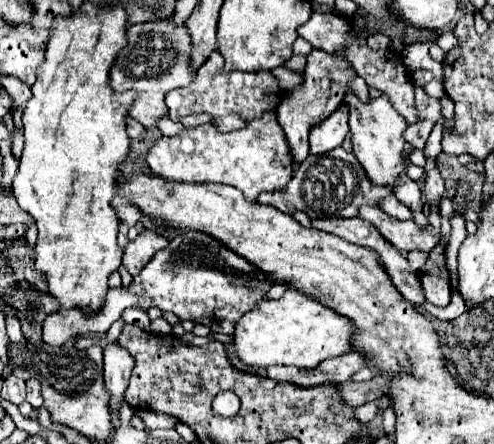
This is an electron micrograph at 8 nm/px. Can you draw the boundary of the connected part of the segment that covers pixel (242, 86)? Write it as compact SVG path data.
M214 52L196 72L196 78L190 86L182 90L172 90L166 96L168 118L178 122L182 116L188 114L210 114L210 116L224 116L224 114L238 114L242 120L260 118L268 110L276 110L282 102L282 92L278 88L278 80L268 70L258 70L258 74L246 72L226 72L222 68L222 54Z

